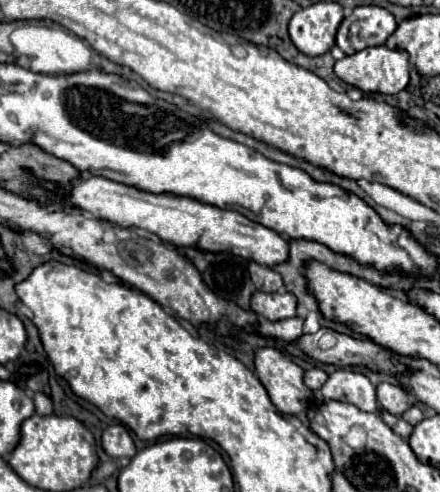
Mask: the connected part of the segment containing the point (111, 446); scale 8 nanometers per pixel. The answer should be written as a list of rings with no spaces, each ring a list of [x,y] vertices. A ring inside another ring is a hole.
[[[120,423],[110,425],[102,431],[102,449],[110,455],[110,457],[132,457],[132,453],[136,453],[134,441],[128,433],[128,429]]]

